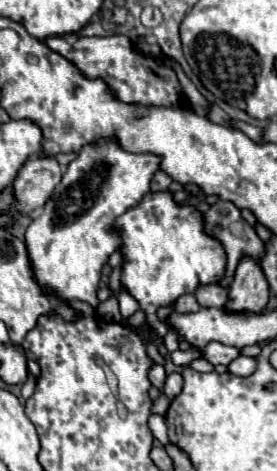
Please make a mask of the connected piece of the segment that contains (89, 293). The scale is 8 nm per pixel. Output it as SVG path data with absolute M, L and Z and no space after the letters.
M100 139L86 145L68 165L54 199L26 229L26 249L32 273L42 291L58 299L78 299L98 307L98 283L108 257L120 247L122 235L116 219L136 207L150 191L150 179L160 167L160 157L124 151L116 141Z

